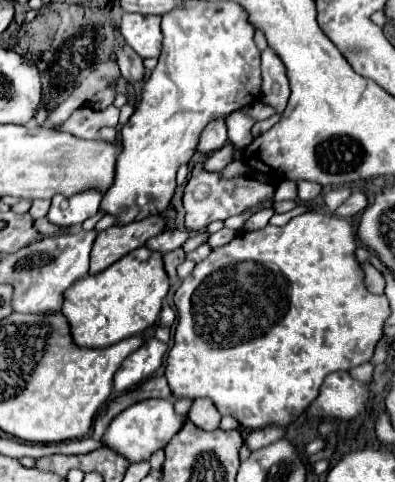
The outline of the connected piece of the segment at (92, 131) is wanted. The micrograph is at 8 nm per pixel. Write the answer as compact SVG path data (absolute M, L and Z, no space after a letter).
M80 106L58 130L66 130L78 138L98 138L98 130L102 126L118 126L118 108L106 108L102 112L94 112L90 106Z

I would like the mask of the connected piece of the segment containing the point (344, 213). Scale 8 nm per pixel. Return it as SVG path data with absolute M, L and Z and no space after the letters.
M361 191L354 192L334 214L336 216L340 216L340 218L352 218L352 216L356 216L358 212L362 212L364 208L368 206L368 198L366 198L366 194Z

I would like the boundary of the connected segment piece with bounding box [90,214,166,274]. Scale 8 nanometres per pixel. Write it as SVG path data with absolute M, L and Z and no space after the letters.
M160 214L148 216L130 224L116 224L102 232L98 232L92 256L90 256L90 274L112 266L116 260L126 256L128 252L146 244L146 240L162 234L166 228L166 220Z

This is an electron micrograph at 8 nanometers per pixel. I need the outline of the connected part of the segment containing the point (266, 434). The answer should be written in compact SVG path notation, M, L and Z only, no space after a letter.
M262 428L258 432L250 432L250 436L246 438L246 446L254 452L254 450L260 450L268 444L272 444L274 440L280 440L284 436L284 428Z

